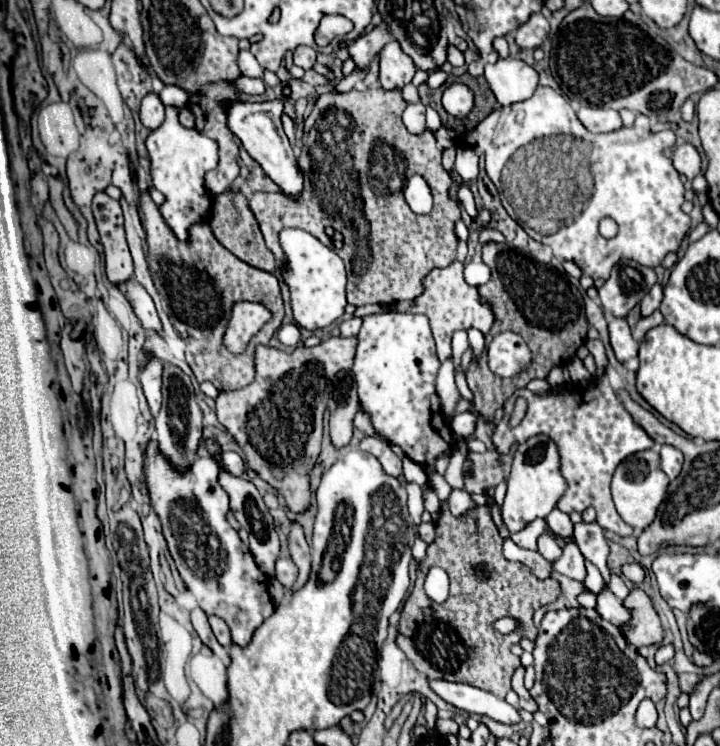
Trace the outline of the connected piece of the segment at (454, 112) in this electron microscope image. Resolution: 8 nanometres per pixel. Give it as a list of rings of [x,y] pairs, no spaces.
[[[452,83],[444,89],[442,95],[442,107],[448,115],[462,119],[462,115],[468,115],[474,107],[474,95],[464,83]]]

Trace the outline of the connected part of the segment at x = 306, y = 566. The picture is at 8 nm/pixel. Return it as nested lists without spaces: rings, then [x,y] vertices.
[[[298,523],[292,525],[292,531],[288,535],[288,541],[290,541],[290,555],[292,555],[292,561],[296,563],[296,567],[300,569],[300,575],[298,575],[298,581],[294,583],[292,591],[296,589],[302,589],[308,581],[308,575],[310,575],[310,545],[306,543],[304,539],[304,531]]]

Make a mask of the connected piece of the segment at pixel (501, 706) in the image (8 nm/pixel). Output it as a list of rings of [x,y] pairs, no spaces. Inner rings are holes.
[[[430,681],[430,687],[436,695],[440,695],[450,705],[478,715],[488,715],[500,723],[520,723],[518,709],[508,705],[504,699],[498,699],[496,695],[482,691],[478,687],[466,685],[466,683],[450,683],[450,681]]]

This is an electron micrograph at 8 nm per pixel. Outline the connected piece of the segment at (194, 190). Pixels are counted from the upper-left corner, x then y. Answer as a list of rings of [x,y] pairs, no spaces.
[[[166,107],[166,121],[148,135],[146,149],[150,155],[152,185],[166,195],[160,213],[178,239],[186,239],[190,225],[200,223],[202,219],[208,221],[212,215],[212,199],[204,187],[204,173],[218,165],[218,145],[196,129],[182,127],[178,121],[178,109]]]

